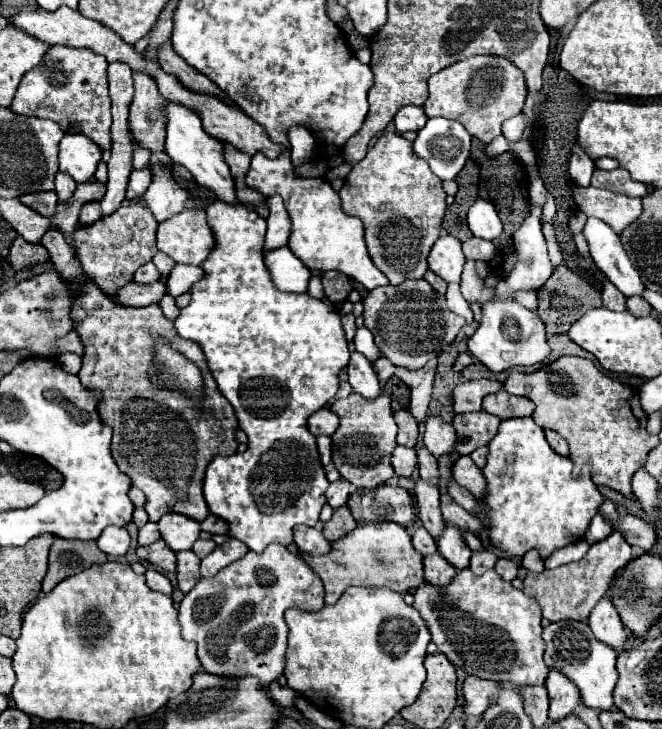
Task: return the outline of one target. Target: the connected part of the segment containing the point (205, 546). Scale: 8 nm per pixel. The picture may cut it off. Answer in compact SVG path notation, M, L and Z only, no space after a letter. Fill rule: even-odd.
M197 539L195 545L193 545L193 553L195 553L197 557L203 559L203 557L205 557L207 553L211 553L215 547L217 547L217 543L211 541L211 539L209 539L209 541L205 541L205 539Z

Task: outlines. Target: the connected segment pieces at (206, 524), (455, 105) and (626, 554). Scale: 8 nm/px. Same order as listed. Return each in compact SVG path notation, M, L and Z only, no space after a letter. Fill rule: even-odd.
M209 515L203 523L201 523L201 529L211 533L211 535L225 535L229 531L229 525L221 519L221 517L215 517L215 515Z
M475 55L457 61L429 77L429 99L423 109L427 117L445 117L463 123L463 127L483 143L501 135L501 123L521 113L527 97L525 75L509 59L497 55Z
M613 531L599 543L593 543L587 555L571 565L563 565L557 569L545 569L541 573L527 573L523 579L523 591L531 595L543 611L543 617L549 621L563 621L563 619L577 619L587 621L593 605L607 595L609 585L615 579L615 573L623 569L631 561L631 545L621 537L621 533Z

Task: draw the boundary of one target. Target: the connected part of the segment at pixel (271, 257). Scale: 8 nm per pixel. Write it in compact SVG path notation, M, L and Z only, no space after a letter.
M281 247L265 253L265 265L271 273L277 289L287 293L305 293L311 271L301 263L299 257L291 253L289 247Z

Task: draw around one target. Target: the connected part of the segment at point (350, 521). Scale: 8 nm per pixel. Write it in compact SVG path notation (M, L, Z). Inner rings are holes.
M343 505L343 507L337 507L337 509L333 511L333 517L331 517L331 519L325 523L325 527L323 527L323 535L333 543L333 541L345 537L345 535L347 535L349 531L353 531L355 527L357 527L357 523L355 523L351 511Z

